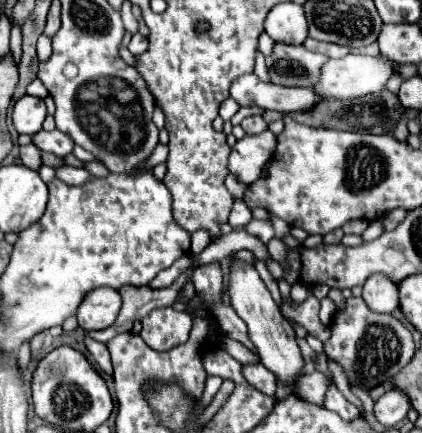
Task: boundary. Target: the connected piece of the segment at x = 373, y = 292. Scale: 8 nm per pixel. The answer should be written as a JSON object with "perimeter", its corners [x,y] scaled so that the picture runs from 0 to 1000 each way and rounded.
{"perimeter":[[[886,633],[863,656],[863,697],[900,725],[929,725],[943,711],[943,661],[915,637]]]}

